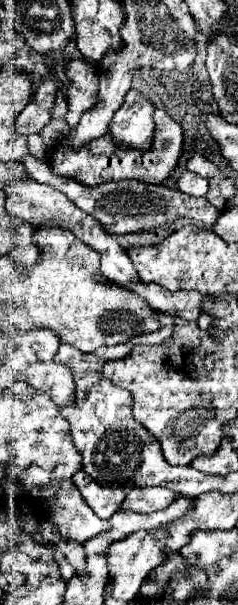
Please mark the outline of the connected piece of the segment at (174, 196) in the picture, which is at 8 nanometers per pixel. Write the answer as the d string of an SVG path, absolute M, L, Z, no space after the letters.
M25 156L23 164L33 180L61 190L83 212L89 212L95 220L99 220L101 226L109 234L153 232L177 218L189 218L193 222L203 222L203 224L215 224L217 216L219 216L217 208L213 208L213 204L209 204L207 198L187 196L185 192L173 188L171 184L147 184L147 182L139 182L139 180L121 180L121 182L105 182L105 184L97 184L97 186L85 186L85 184L79 184L77 180L61 178L61 176L53 174L45 162L41 162L33 156Z

